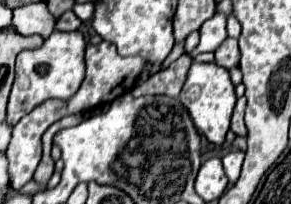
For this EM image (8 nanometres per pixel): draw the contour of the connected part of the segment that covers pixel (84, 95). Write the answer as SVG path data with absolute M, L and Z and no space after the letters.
M100 41L98 45L86 45L86 77L84 77L80 89L64 103L66 111L70 115L74 115L74 113L86 111L90 107L96 107L98 103L110 103L116 97L128 93L134 87L144 65L146 65L146 59L142 59L142 57L120 57L114 51L112 43Z

